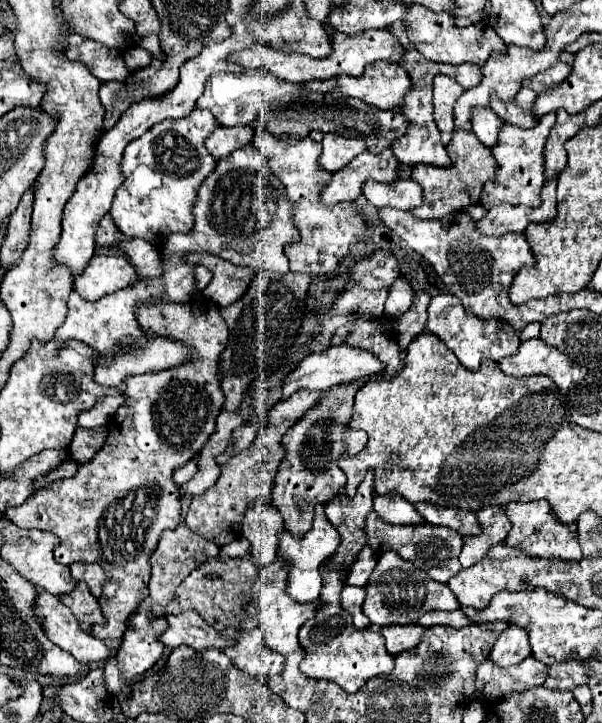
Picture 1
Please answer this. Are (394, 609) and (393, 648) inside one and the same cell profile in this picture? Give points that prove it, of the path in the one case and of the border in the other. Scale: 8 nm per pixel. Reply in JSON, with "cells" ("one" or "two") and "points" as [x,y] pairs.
{"cells":"two","points":[[378,629],[389,625],[405,626],[417,623]]}

